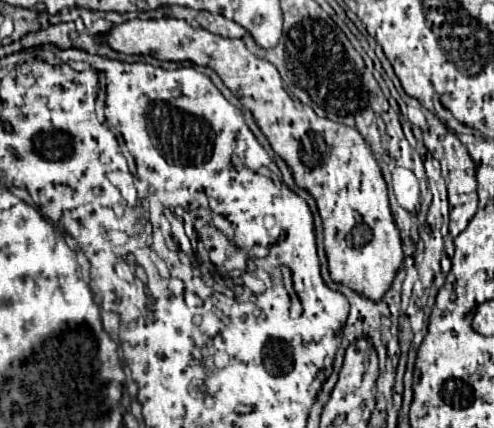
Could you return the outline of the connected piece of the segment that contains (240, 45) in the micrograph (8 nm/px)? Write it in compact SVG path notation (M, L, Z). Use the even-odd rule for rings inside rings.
M170 16L160 20L128 20L112 26L102 42L122 54L156 54L158 60L190 60L212 68L232 94L240 96L242 106L252 110L274 152L290 166L296 184L314 196L324 224L324 248L332 280L362 292L370 300L384 296L404 254L390 214L382 170L358 130L319 117L310 106L286 92L276 66L256 58L242 40L192 28L186 20Z

